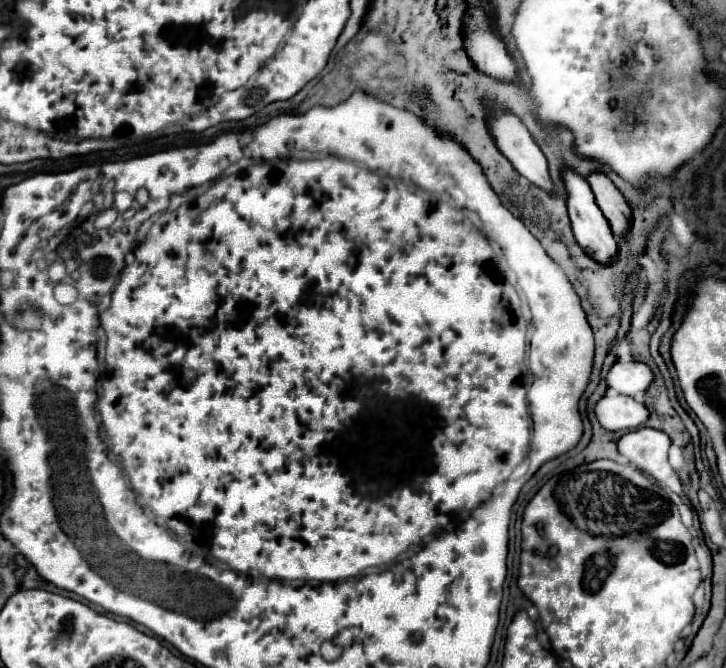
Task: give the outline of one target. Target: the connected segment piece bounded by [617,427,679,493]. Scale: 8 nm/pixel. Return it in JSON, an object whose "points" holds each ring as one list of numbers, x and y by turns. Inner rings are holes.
{"points":[[651,427,629,431,617,443,619,453,625,455,639,471,649,473,653,479,679,493,679,479,667,461,669,445,669,437,663,431,655,431]]}

